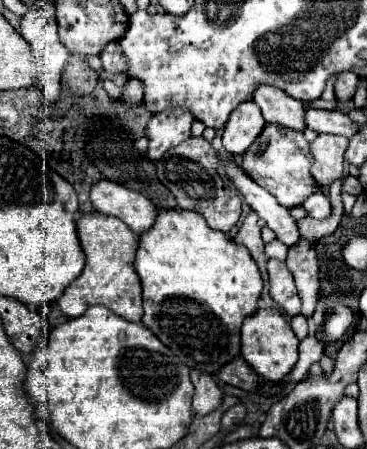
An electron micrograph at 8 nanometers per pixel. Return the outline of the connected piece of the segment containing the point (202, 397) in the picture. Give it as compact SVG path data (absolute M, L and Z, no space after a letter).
M196 368L190 370L190 378L194 384L194 398L192 398L194 412L198 416L204 416L204 414L212 412L214 408L218 408L218 404L222 400L222 392L216 386L216 382L208 374L204 374Z

